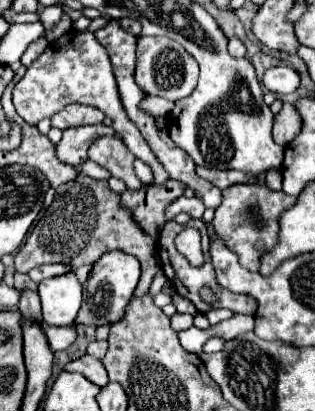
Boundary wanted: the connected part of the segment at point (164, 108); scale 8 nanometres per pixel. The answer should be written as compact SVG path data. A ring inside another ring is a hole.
M146 97L142 103L140 103L140 111L152 115L154 119L158 117L166 117L170 111L172 111L172 101L168 99L162 99L162 97Z

